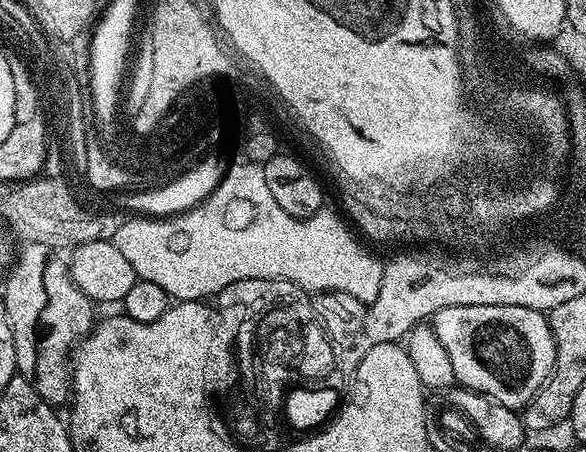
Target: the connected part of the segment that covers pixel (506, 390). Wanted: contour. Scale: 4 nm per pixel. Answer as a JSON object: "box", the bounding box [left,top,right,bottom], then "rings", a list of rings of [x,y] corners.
{"box":[432,303,556,411],"rings":[[[444,303],[432,315],[432,330],[438,343],[446,347],[446,355],[450,355],[457,386],[473,389],[502,403],[502,407],[520,411],[547,385],[548,376],[556,365],[556,348],[550,323],[539,308]]]}

